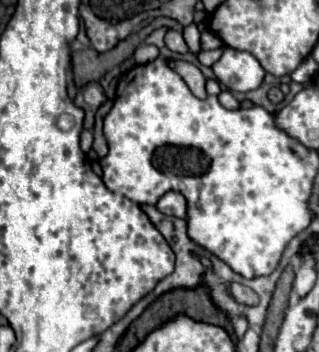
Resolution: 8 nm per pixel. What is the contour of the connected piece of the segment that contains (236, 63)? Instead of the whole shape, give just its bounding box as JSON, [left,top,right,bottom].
[212,48,264,92]

